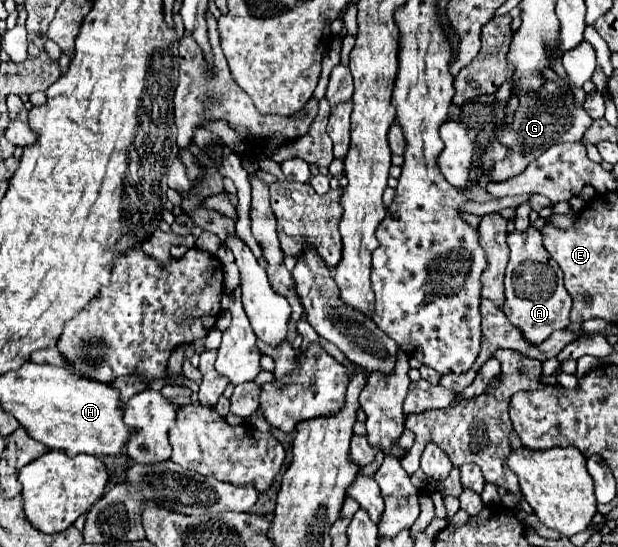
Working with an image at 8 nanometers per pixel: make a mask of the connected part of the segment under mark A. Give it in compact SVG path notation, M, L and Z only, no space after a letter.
M528 228L528 232L512 232L508 234L510 246L510 262L504 274L504 306L502 312L506 318L516 326L526 342L540 344L544 342L554 330L570 326L570 308L572 300L562 282L560 266L546 266L554 264L546 248L542 246L542 234L536 228Z

